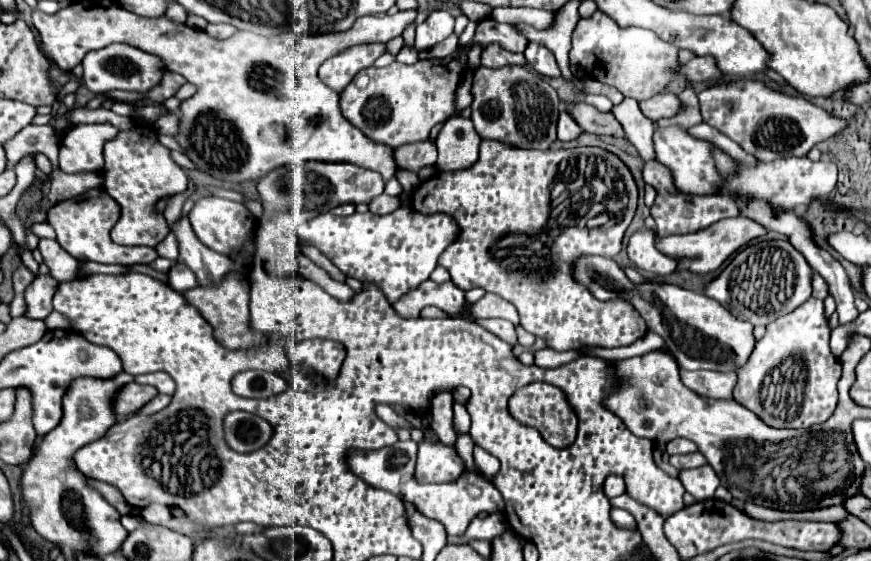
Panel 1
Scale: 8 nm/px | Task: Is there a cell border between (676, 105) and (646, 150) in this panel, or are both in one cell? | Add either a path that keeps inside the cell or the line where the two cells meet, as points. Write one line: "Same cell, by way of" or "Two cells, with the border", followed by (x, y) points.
Two cells, with the border (639, 101), (640, 110), (642, 110), (644, 116), (647, 116), (651, 121), (653, 121), (653, 123), (655, 123)

